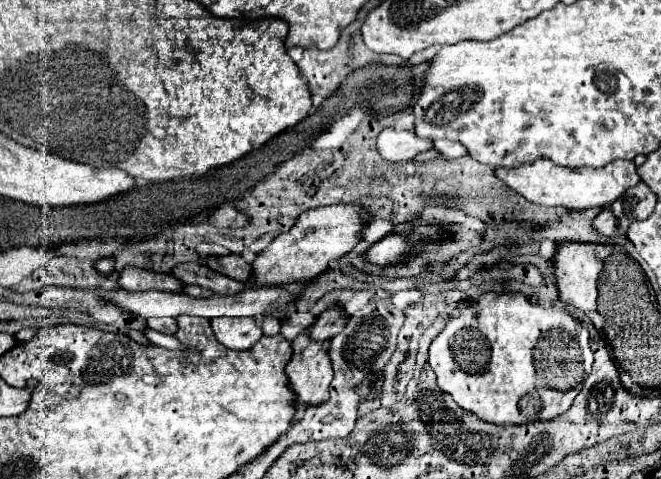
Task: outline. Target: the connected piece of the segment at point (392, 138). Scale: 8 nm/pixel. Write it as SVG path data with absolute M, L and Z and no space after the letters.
M386 128L378 136L378 152L388 162L404 162L412 160L418 152L430 150L432 142L416 138L414 130L396 132L392 128Z

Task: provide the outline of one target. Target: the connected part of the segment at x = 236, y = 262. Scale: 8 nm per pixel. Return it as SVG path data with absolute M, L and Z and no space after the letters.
M228 254L228 256L208 256L206 260L206 266L212 268L214 272L218 274L224 274L232 280L238 280L238 282L244 282L248 280L248 274L250 274L250 264L244 262L240 256L236 254Z

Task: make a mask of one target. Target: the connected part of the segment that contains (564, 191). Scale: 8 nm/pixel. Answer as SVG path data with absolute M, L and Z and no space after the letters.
M536 158L530 164L520 164L512 168L494 166L496 178L524 196L528 202L538 206L564 206L568 210L586 210L586 208L604 208L610 206L624 190L636 186L640 176L636 174L636 164L628 160L614 160L604 168L564 168L552 162L550 158Z

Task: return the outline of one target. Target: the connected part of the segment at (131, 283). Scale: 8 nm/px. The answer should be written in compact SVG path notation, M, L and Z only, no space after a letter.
M124 266L116 282L126 290L180 290L182 288L182 284L170 274L156 274L138 266Z

